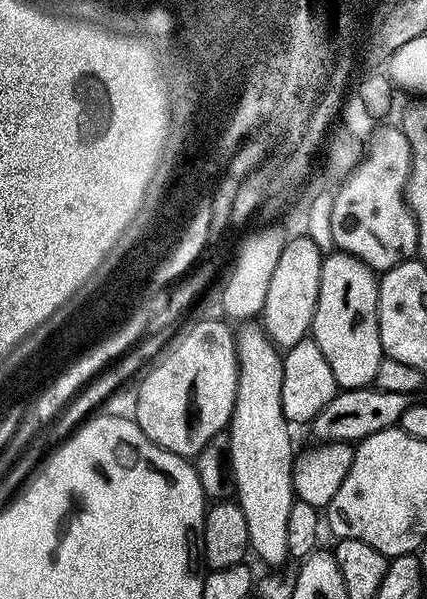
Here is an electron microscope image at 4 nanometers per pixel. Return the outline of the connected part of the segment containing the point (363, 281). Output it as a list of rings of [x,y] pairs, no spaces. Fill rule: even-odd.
[[[340,252],[326,253],[321,260],[319,272],[319,300],[313,317],[311,337],[319,344],[319,352],[327,356],[327,364],[331,364],[331,372],[335,376],[341,390],[363,390],[374,385],[376,373],[383,359],[381,337],[379,336],[379,316],[377,315],[378,275],[370,266],[363,264],[350,254]]]

